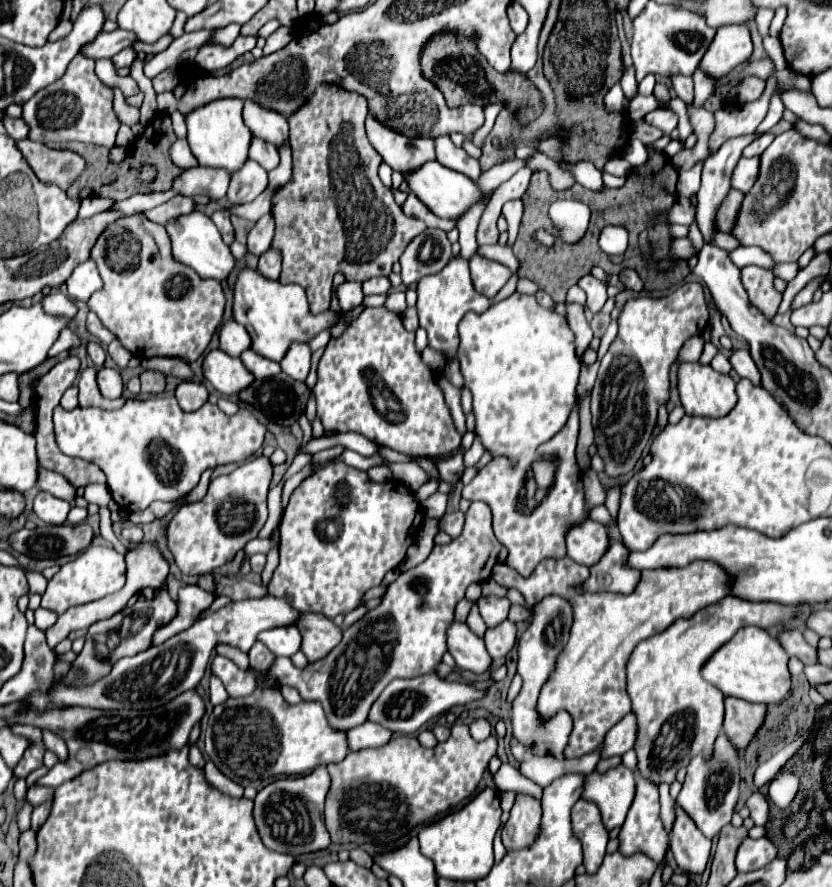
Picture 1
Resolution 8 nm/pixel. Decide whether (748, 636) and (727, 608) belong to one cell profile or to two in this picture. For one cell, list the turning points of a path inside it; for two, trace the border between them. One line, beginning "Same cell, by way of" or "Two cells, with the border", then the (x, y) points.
Two cells, with the border (713, 655), (714, 651), (718, 651), (720, 647), (723, 647), (724, 643), (729, 641), (742, 627), (755, 625), (756, 627), (768, 630)

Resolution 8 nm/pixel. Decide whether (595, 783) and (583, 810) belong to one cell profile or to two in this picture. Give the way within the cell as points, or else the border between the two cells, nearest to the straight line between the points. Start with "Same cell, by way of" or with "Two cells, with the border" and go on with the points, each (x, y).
Two cells, with the border (582, 797), (585, 800), (592, 800), (598, 804), (598, 807), (601, 811), (604, 827), (606, 827), (607, 830), (609, 830)

